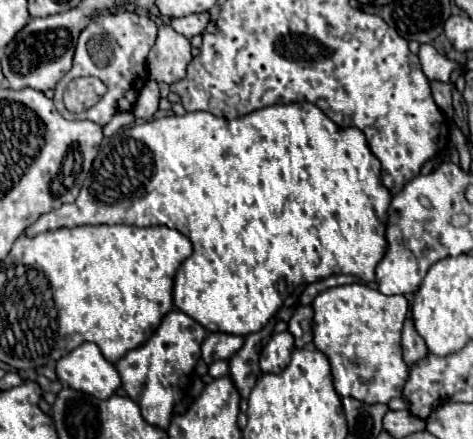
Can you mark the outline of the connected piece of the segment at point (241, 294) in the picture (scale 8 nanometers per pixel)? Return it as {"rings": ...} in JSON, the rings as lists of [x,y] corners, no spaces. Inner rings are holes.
{"rings":[[[293,102],[293,104],[273,104],[261,110],[255,110],[247,116],[231,120],[217,118],[211,112],[187,112],[183,116],[165,116],[147,120],[143,124],[135,124],[131,128],[119,130],[111,136],[101,148],[97,158],[93,160],[93,168],[81,186],[79,198],[73,204],[63,204],[61,208],[43,214],[35,224],[31,224],[25,232],[27,236],[37,236],[41,232],[57,230],[57,228],[75,228],[83,224],[135,224],[135,226],[157,226],[165,224],[169,228],[185,234],[193,244],[193,254],[179,266],[173,288],[175,306],[197,320],[205,330],[211,332],[227,332],[227,334],[253,334],[259,332],[269,318],[285,304],[285,300],[295,292],[299,284],[311,284],[319,278],[327,278],[333,274],[353,274],[365,282],[375,280],[375,266],[383,258],[387,250],[385,226],[387,226],[387,208],[391,202],[389,190],[379,180],[379,160],[369,152],[369,144],[365,134],[357,128],[341,130],[337,128],[315,104],[309,102]]]}

